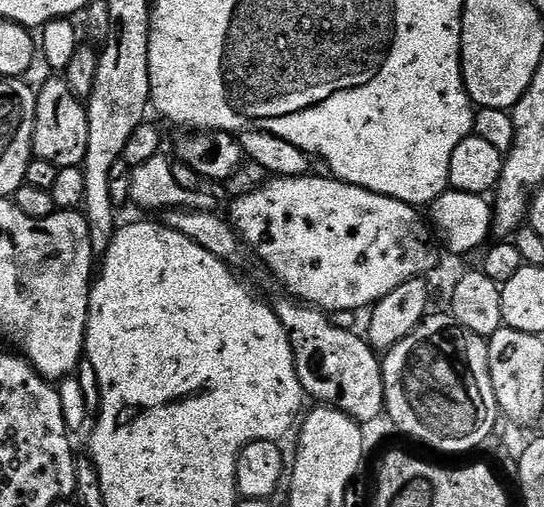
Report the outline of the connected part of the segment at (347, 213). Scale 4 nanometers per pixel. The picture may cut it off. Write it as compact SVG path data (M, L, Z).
M304 176L302 178L276 178L272 177L263 186L255 188L248 195L234 199L230 203L231 214L229 221L234 227L236 233L239 234L243 242L271 269L271 274L284 286L286 293L294 299L315 306L322 311L332 312L335 310L354 310L356 312L366 311L368 308L380 302L385 296L389 296L389 292L393 292L393 288L401 288L401 284L405 284L405 280L417 278L420 276L430 275L430 270L438 264L439 258L435 255L435 246L437 250L437 242L433 237L433 231L429 225L428 219L423 218L416 207L410 206L407 202L402 202L396 198L390 198L384 194L375 194L371 190L366 190L360 186L350 186L347 182L334 176L326 176L327 178L311 178L312 176Z

